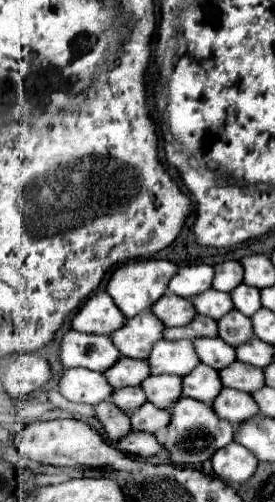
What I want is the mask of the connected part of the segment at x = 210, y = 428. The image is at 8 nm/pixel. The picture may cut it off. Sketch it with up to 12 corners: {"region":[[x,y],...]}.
{"region":[[184,396],[160,440],[174,464],[200,464],[232,442],[232,424]]}

